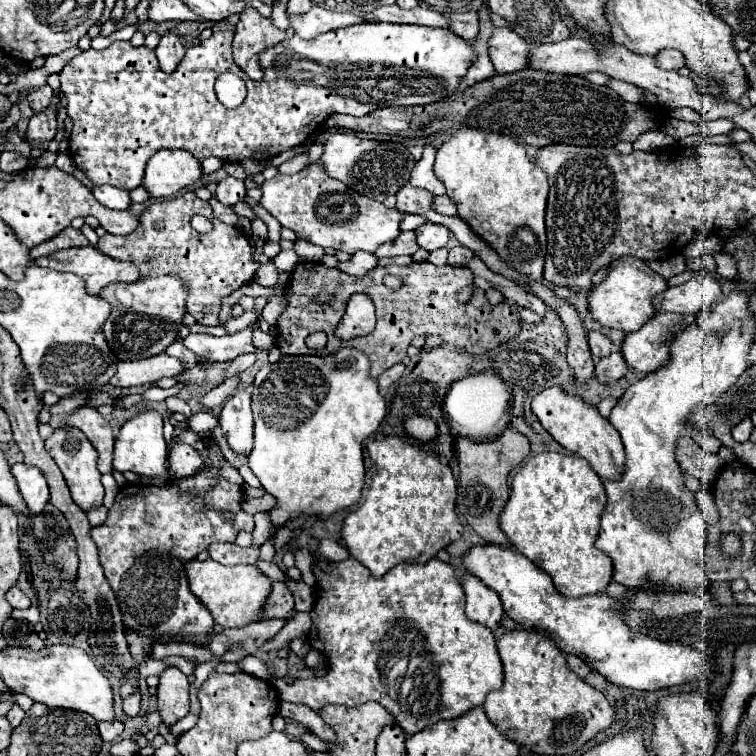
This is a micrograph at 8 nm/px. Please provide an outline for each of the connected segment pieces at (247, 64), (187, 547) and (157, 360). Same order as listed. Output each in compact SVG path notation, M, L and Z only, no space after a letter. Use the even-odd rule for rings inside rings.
M246 9L234 31L234 61L252 79L262 81L264 71L260 69L258 53L272 45L278 45L286 37L284 31L272 25L272 19L262 17L254 9Z
M208 445L208 453L212 457L212 469L202 469L194 477L172 481L166 487L136 487L136 485L124 485L120 487L116 501L112 509L108 511L108 519L104 525L92 529L92 539L98 545L100 563L104 567L106 579L116 593L122 619L128 633L130 651L136 659L146 659L152 651L152 645L158 643L160 637L188 637L190 641L204 641L208 633L214 631L216 623L210 615L210 611L192 597L188 589L188 579L184 573L184 563L194 559L200 551L208 549L210 543L234 543L236 535L240 531L252 533L254 519L240 509L240 497L242 489L238 485L230 485L228 481L218 477L218 465L220 465L220 447ZM228 509L234 513L234 521L226 521L222 517L222 511Z
M166 353L142 361L124 361L116 365L116 373L108 381L114 387L136 387L158 381L160 377L176 377L182 373L182 363Z

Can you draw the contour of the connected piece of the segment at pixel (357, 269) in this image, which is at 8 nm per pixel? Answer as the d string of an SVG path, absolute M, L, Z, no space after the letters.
M358 251L358 253L352 255L350 261L346 261L346 263L338 263L336 269L344 271L344 273L348 273L348 275L356 275L356 277L360 277L360 275L366 275L368 271L372 271L372 269L378 265L376 261L378 261L376 255L366 253L366 251Z

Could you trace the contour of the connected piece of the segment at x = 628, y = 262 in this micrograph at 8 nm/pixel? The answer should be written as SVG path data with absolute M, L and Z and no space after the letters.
M622 256L610 263L604 281L592 285L588 293L588 309L592 313L592 319L600 325L632 333L638 331L646 321L650 321L650 317L654 317L656 311L652 307L652 299L666 287L668 283L660 275L656 275L644 261L637 257Z

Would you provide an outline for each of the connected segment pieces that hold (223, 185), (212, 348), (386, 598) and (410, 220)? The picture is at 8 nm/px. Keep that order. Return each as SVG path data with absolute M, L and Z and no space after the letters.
M226 177L216 187L216 199L224 205L232 207L234 203L244 201L244 197L246 197L246 187L244 187L244 181L240 181L240 179Z
M258 323L250 325L248 329L244 329L236 335L224 335L224 337L212 337L212 335L196 333L196 335L184 337L182 343L202 359L232 361L242 353L254 353L256 351L252 345L252 329L256 325Z
M312 553L314 555L314 565L312 565L312 571L316 575L316 605L314 609L310 611L310 617L312 617L312 629L308 633L308 641L314 649L318 649L326 661L328 661L328 675L324 679L300 679L296 681L294 685L288 685L284 679L278 679L274 681L276 689L278 689L278 695L282 701L290 701L290 703L304 703L312 709L320 709L328 703L332 705L348 705L348 707L354 707L354 705L360 705L360 703L366 703L366 701L376 701L380 703L384 709L388 709L388 713L394 715L396 723L408 733L408 735L414 735L422 729L426 729L428 725L432 723L438 723L440 719L456 719L468 711L472 711L472 707L480 707L486 699L486 695L490 691L496 691L502 687L502 661L498 657L498 651L496 651L496 639L492 635L492 631L480 623L472 623L466 613L464 613L464 591L462 591L462 585L456 577L456 569L452 565L446 565L438 559L430 559L428 563L424 565L418 565L418 563L400 563L396 567L392 567L384 577L372 577L370 571L360 563L356 561L354 557L346 559L346 561L328 561L328 559L322 559L318 553Z
M403 214L400 222L400 229L401 231L414 231L425 222L427 222L427 219L421 215Z

